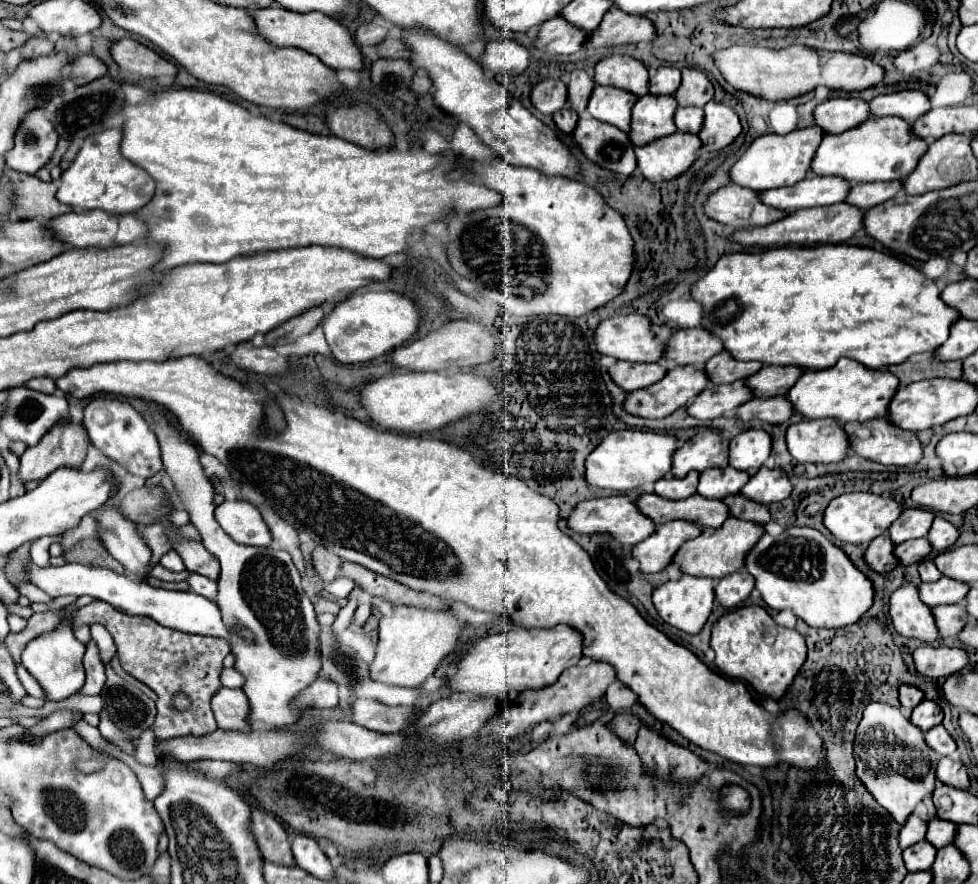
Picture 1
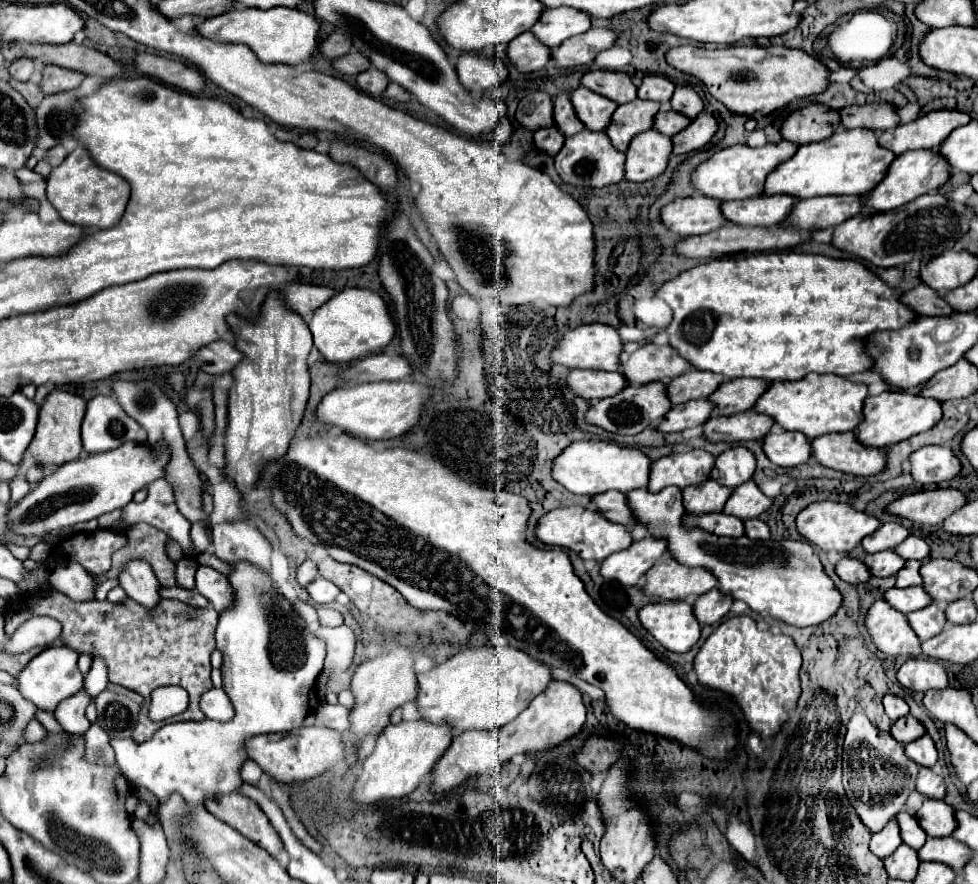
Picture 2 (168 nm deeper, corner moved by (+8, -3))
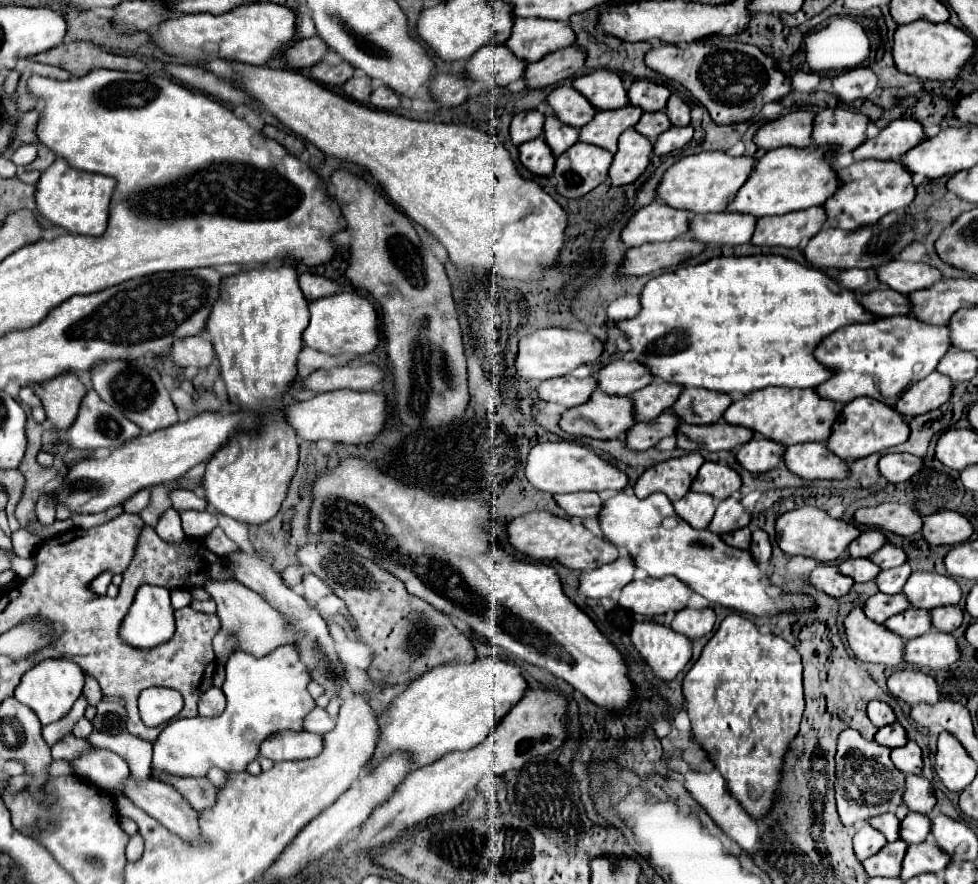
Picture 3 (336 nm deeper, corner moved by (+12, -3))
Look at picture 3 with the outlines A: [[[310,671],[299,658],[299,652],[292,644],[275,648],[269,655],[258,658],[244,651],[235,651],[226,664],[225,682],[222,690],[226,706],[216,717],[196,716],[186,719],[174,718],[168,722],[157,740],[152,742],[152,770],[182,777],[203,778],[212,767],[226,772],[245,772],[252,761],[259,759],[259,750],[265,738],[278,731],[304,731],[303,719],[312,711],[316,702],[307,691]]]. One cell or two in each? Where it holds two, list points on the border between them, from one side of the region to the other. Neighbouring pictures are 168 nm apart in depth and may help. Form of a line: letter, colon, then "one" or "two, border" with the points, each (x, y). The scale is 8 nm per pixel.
A: one

